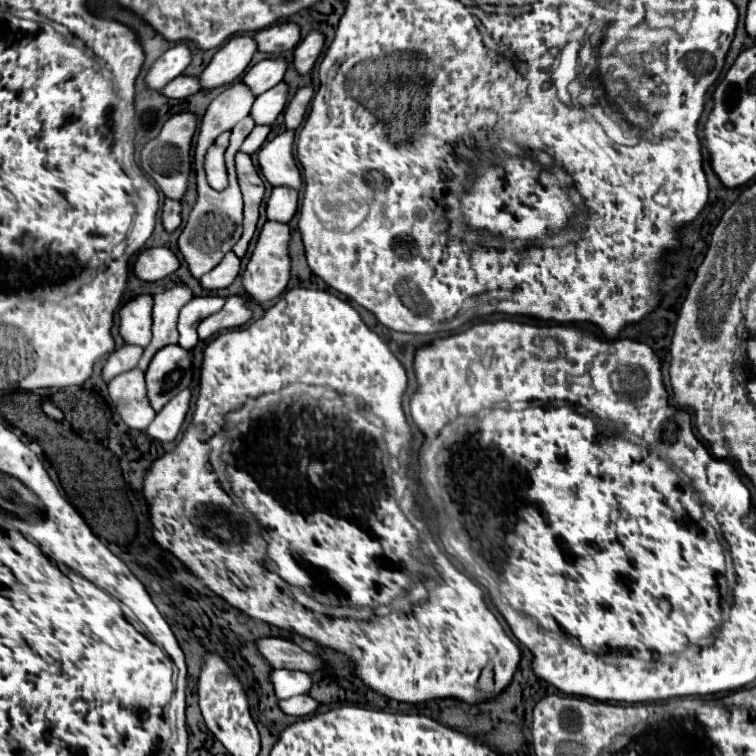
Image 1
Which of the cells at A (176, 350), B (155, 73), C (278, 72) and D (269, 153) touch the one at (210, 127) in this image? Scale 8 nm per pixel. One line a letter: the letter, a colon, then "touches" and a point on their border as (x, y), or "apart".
A: apart
B: apart
C: touches (249, 87)
D: apart

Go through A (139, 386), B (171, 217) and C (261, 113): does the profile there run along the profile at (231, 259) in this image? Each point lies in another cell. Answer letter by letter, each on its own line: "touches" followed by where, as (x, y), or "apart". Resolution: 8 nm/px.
A: apart
B: apart
C: apart

